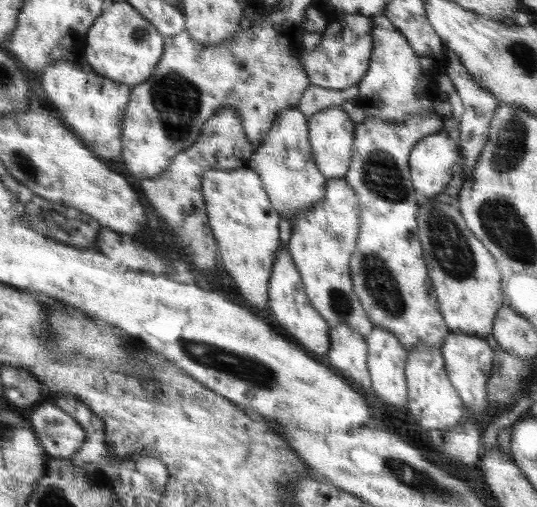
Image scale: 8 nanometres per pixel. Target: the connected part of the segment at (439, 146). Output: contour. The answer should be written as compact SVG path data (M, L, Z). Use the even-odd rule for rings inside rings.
M445 130L423 138L410 153L414 189L428 198L445 192L460 158L456 138Z

